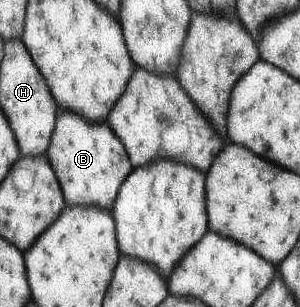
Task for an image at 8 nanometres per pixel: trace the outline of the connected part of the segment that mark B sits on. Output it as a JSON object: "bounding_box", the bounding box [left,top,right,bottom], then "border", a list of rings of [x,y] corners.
{"bounding_box":[46,107,132,210],"border":[[[58,107],[56,126],[46,152],[68,206],[94,202],[98,208],[112,210],[120,186],[130,174],[132,166],[124,144],[118,140],[108,121],[90,124],[82,116],[74,116],[74,112],[66,112],[64,108]]]}

